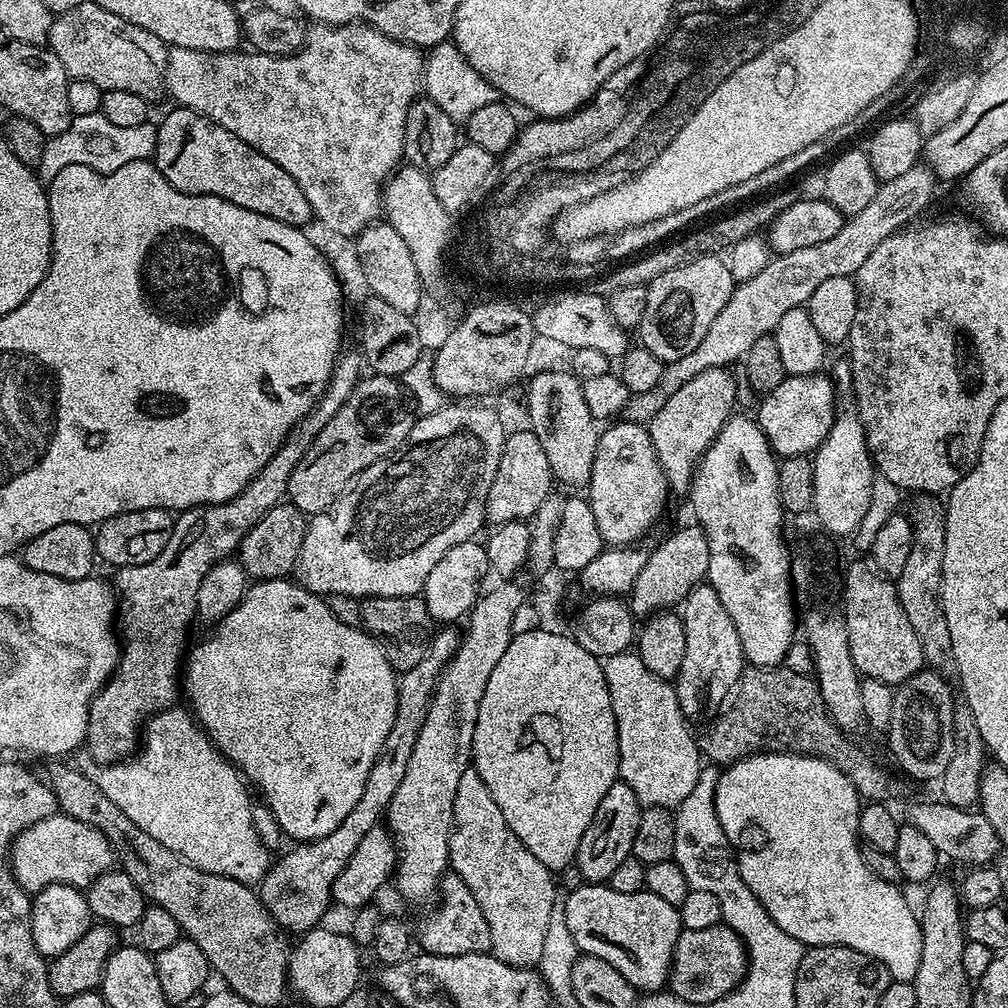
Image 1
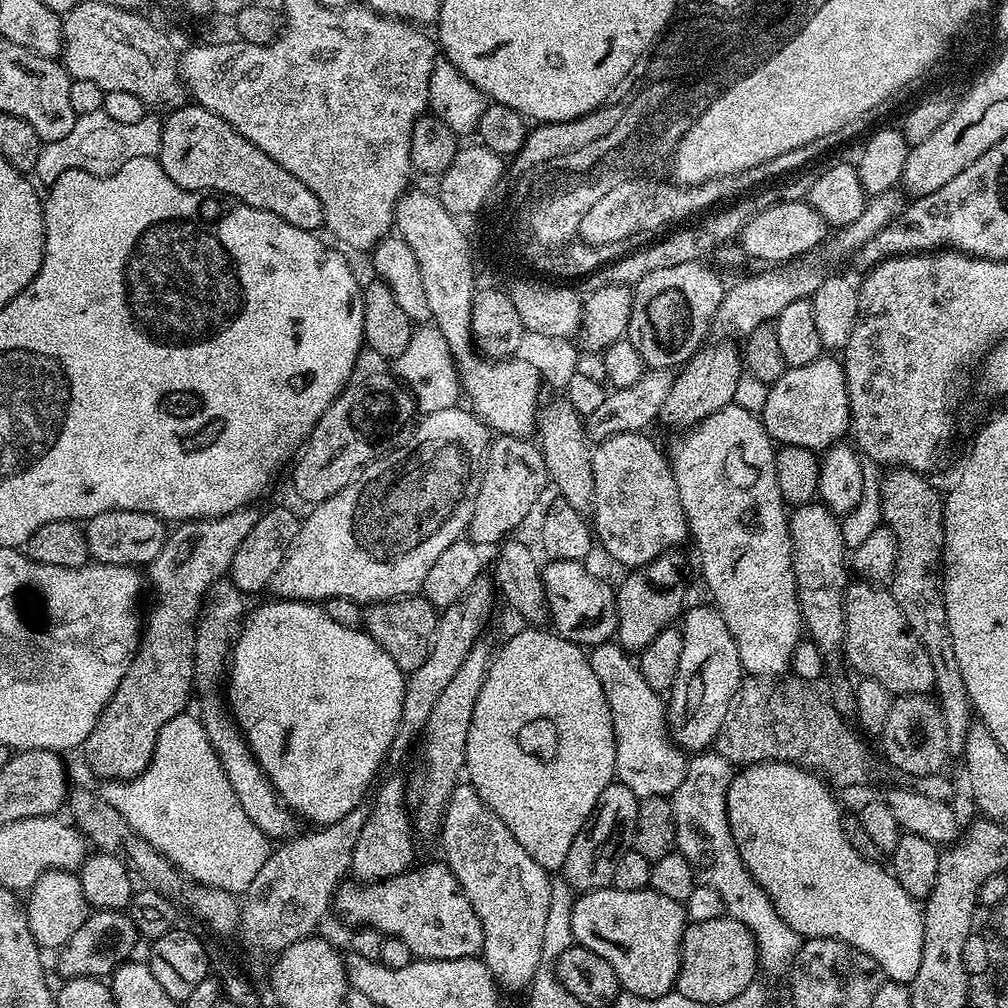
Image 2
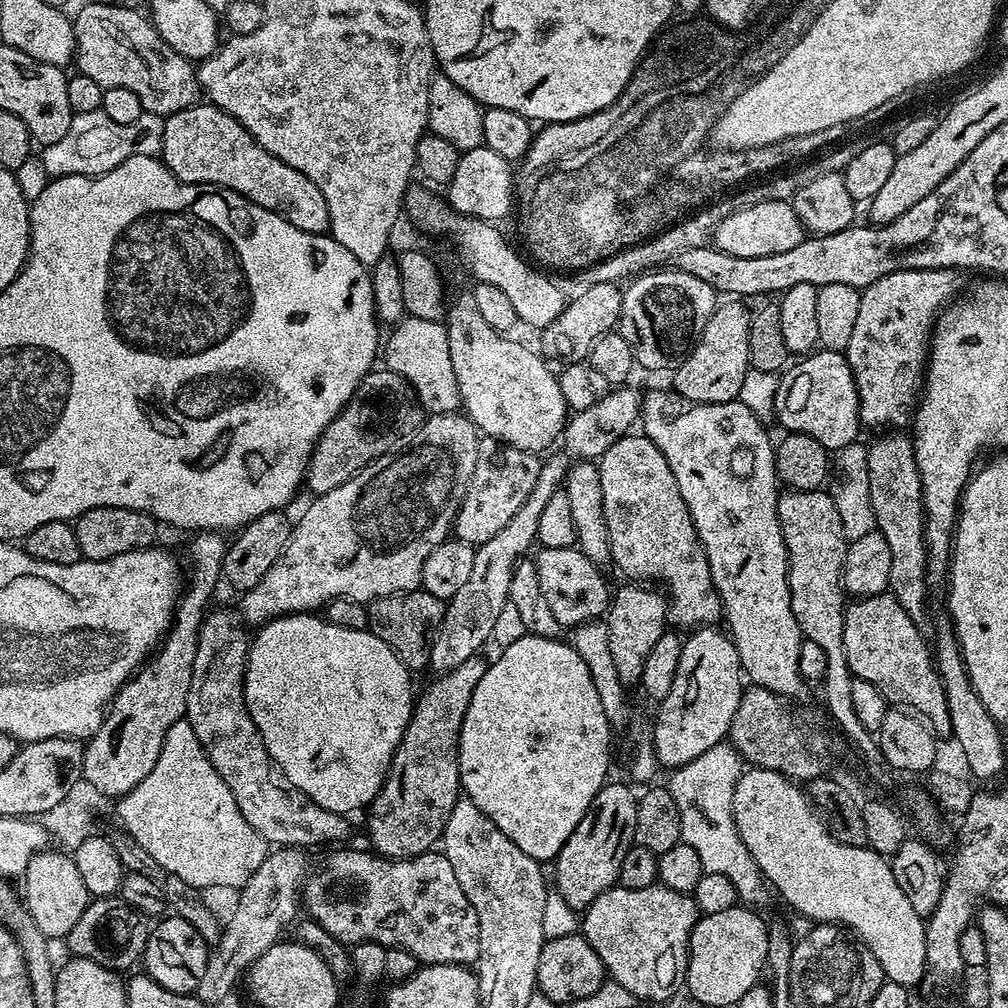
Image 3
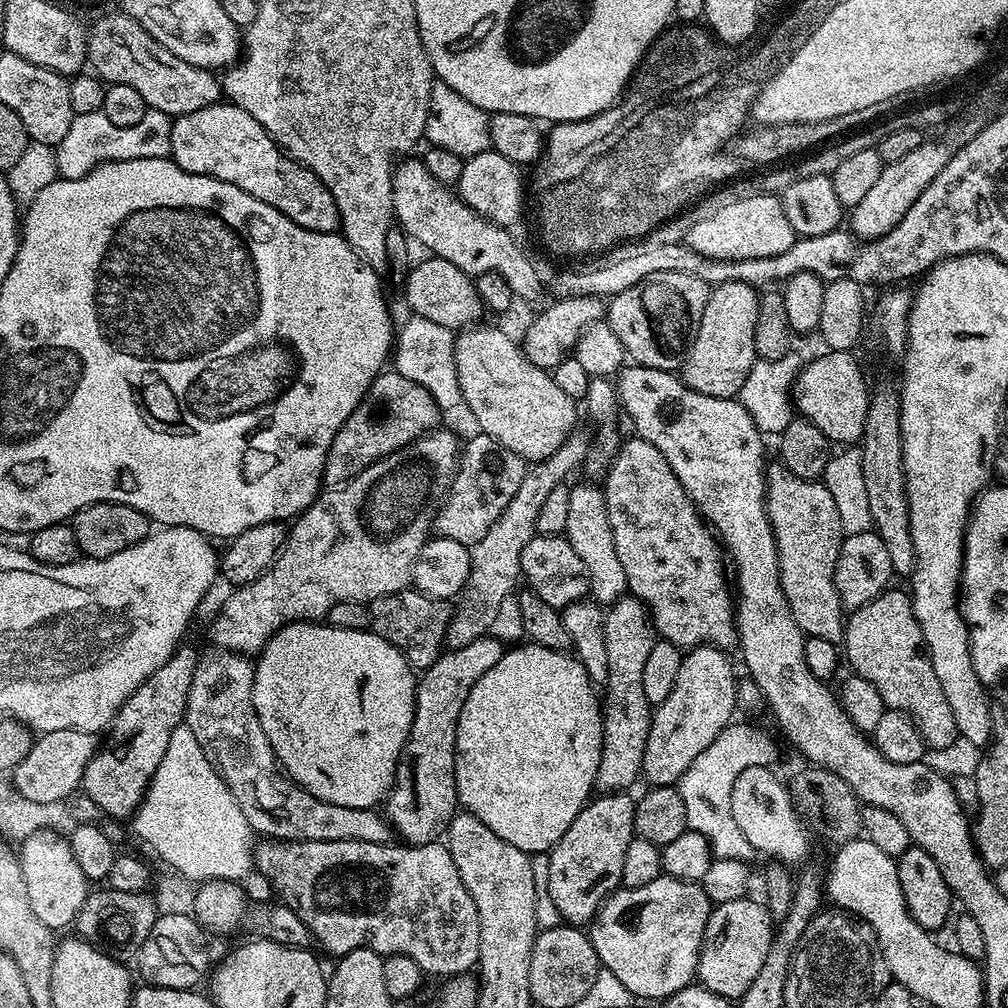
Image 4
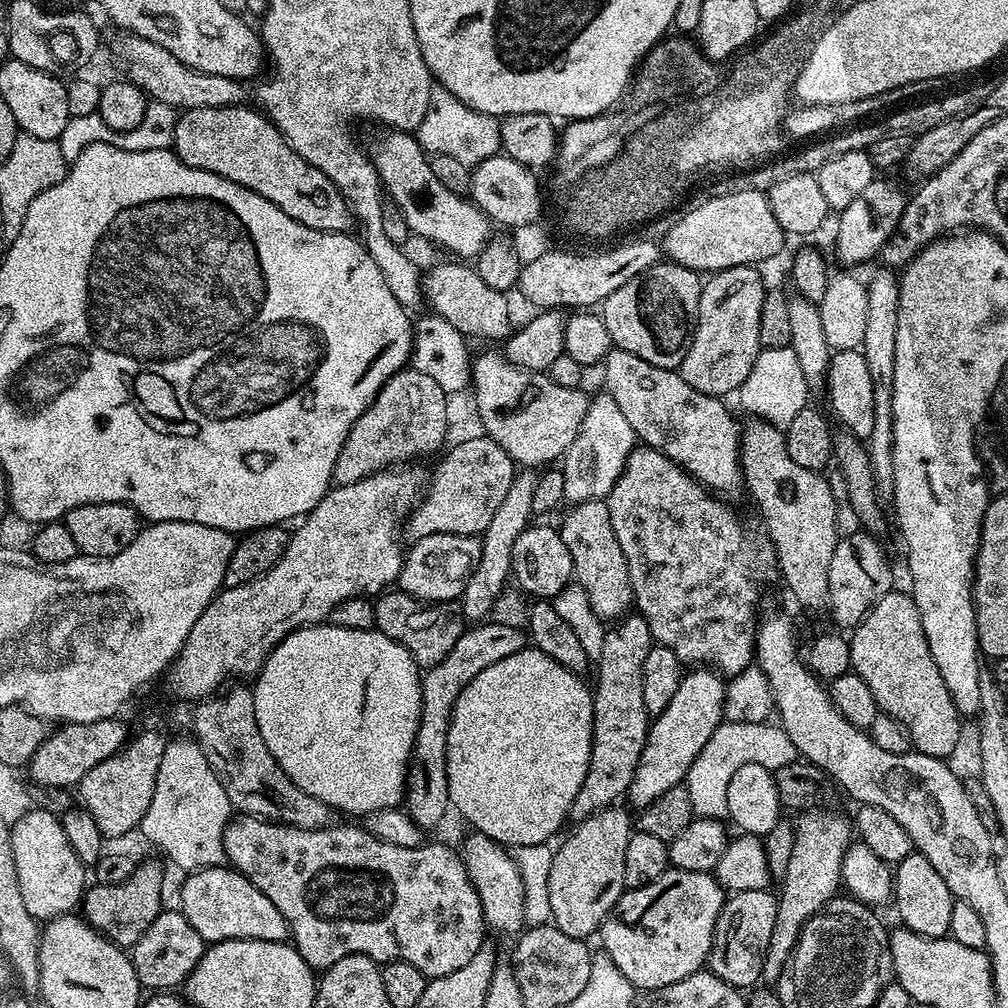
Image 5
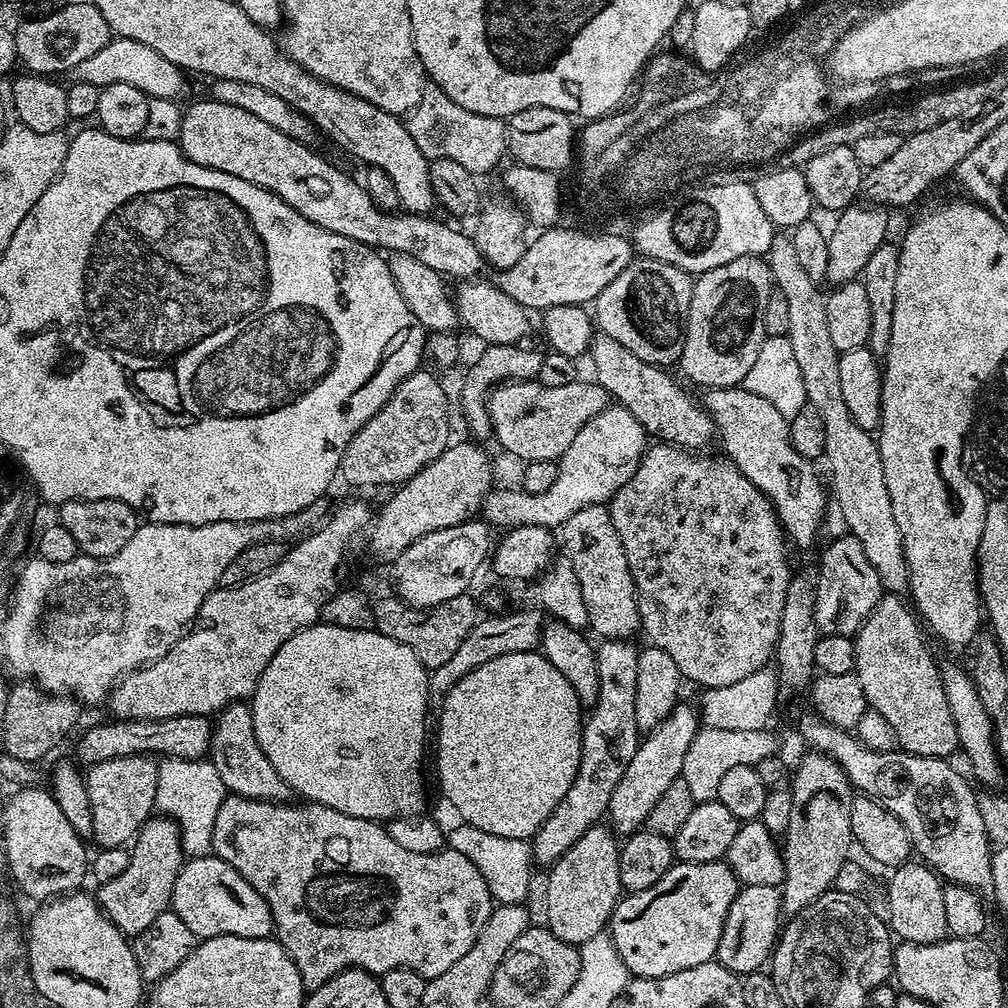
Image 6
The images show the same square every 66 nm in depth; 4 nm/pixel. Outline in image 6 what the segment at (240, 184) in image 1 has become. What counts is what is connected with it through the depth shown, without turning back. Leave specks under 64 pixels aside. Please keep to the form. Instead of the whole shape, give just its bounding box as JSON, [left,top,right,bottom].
[178,98,485,282]

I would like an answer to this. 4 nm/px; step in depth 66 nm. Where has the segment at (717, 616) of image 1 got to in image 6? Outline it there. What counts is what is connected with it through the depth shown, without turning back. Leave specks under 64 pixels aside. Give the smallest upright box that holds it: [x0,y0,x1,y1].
[606,703,702,838]

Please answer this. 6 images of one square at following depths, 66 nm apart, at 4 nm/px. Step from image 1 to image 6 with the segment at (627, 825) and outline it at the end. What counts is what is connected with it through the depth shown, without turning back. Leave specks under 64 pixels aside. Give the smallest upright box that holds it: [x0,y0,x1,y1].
[544,826,622,946]

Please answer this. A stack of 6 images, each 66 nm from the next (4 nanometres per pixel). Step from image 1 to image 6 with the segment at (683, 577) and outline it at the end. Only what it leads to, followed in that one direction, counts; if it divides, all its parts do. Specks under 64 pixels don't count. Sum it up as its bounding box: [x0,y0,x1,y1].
[530,639,642,865]

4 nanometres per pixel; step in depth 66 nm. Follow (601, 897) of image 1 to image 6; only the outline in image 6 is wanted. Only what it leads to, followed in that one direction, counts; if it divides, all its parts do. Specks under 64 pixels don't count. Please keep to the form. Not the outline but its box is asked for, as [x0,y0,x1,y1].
[610,860,742,978]

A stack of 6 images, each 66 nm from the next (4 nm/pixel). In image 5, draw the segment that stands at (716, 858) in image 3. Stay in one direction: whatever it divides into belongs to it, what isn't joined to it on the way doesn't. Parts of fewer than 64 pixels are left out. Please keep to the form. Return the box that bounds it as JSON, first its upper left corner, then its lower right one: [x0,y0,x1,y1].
[686,720,797,818]

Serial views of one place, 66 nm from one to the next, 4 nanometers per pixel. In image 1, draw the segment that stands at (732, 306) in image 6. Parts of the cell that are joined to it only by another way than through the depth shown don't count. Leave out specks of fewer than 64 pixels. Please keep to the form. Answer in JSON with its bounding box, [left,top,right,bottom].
[647,368,737,493]

